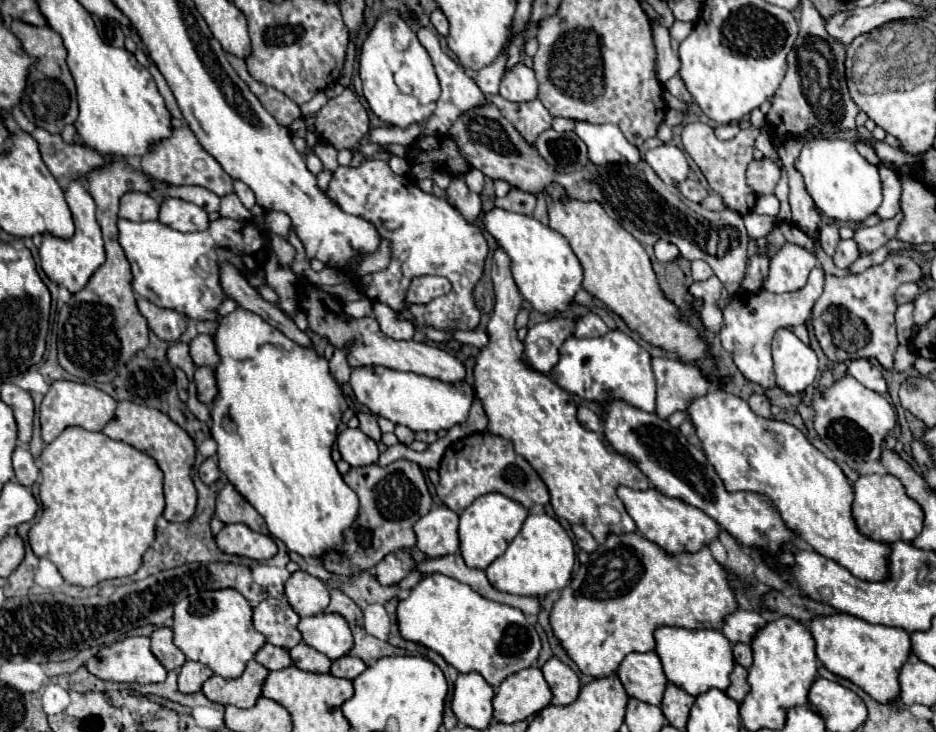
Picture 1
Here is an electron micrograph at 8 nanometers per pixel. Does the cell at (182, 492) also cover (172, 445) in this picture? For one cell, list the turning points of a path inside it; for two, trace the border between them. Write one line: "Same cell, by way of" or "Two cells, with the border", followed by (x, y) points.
Same cell, by way of (176, 491)

